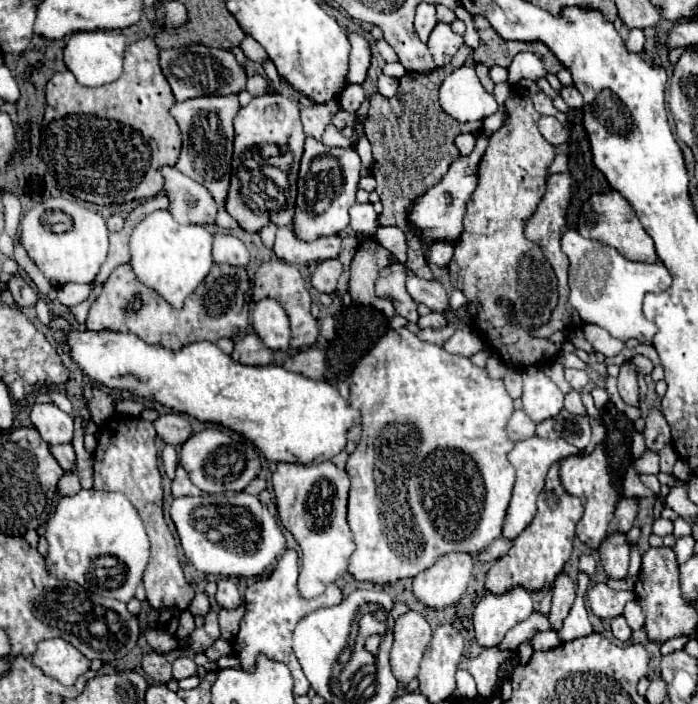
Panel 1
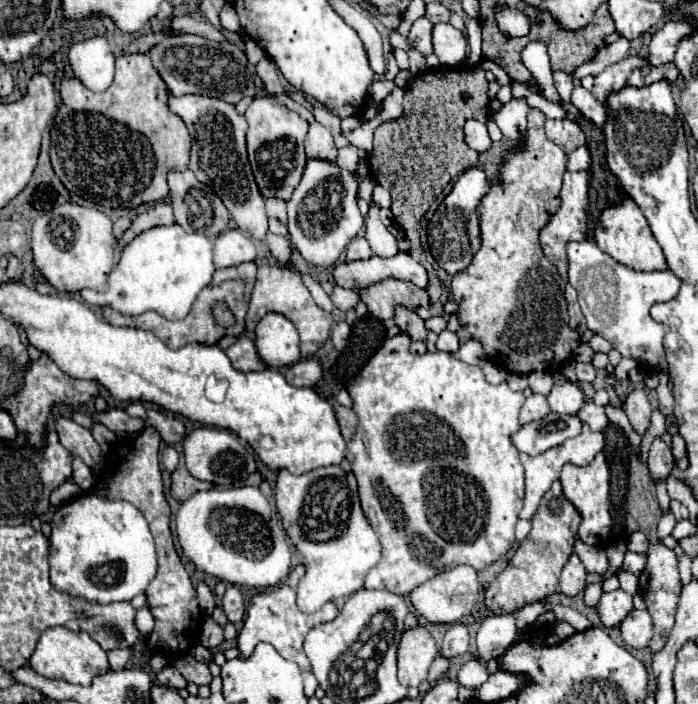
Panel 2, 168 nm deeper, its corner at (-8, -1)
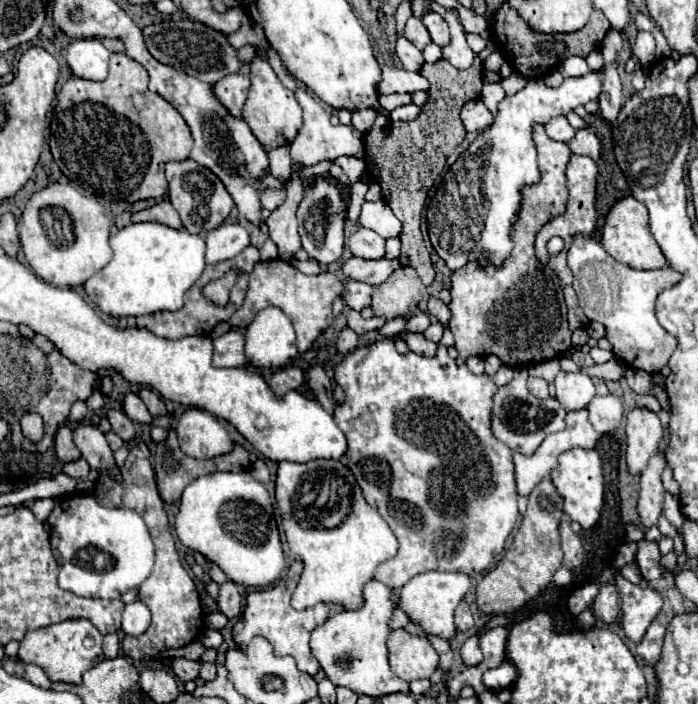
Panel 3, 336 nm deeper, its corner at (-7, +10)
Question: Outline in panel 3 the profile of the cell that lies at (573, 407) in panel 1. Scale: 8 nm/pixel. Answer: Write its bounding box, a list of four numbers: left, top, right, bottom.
[587,395,623,435]

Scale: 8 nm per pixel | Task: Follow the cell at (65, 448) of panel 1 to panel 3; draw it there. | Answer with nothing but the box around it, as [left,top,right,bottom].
[63,457,89,477]

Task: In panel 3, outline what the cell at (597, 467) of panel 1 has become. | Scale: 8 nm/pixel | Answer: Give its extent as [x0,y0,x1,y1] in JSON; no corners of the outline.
[551,449,605,531]

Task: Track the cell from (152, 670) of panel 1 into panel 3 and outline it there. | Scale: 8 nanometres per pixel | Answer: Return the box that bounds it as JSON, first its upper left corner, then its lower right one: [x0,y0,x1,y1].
[169,657,199,681]

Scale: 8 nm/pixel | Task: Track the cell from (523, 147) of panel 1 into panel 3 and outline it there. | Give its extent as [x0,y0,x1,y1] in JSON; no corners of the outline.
[449,123,571,367]

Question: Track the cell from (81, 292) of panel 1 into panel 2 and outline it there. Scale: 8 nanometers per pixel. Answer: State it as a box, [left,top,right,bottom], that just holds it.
[80,224,212,320]

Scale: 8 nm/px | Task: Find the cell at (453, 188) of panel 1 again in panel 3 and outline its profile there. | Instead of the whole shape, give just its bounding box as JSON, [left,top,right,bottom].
[481,83,505,115]

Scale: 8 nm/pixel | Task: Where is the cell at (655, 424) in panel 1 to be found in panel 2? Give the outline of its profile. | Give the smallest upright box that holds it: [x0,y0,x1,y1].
[648,438,674,482]

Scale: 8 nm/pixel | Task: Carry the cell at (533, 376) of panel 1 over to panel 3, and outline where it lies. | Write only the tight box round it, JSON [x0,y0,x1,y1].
[555,371,595,409]

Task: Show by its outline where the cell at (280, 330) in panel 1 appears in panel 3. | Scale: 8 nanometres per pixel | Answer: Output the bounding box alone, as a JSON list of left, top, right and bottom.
[245,307,299,367]

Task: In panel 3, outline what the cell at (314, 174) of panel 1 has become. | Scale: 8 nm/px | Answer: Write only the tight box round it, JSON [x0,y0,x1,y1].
[297,175,351,265]

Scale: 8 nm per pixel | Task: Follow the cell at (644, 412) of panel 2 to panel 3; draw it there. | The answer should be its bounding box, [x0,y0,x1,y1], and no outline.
[627,407,663,473]

